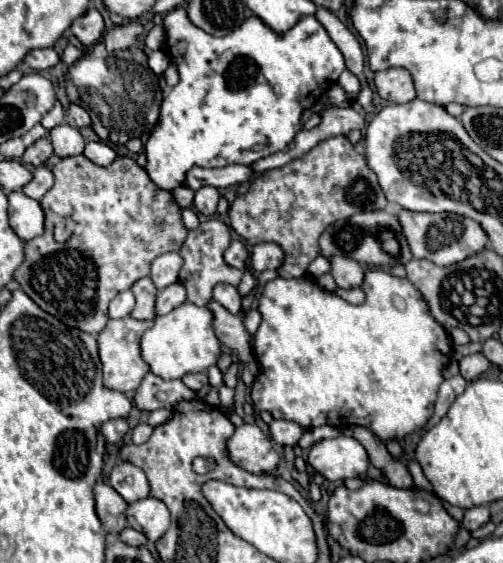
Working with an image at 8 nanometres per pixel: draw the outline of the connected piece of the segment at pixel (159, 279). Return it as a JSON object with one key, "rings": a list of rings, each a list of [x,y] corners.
{"rings":[[[166,252],[152,262],[152,282],[158,290],[178,282],[178,272],[182,268],[182,258],[178,252]]]}

